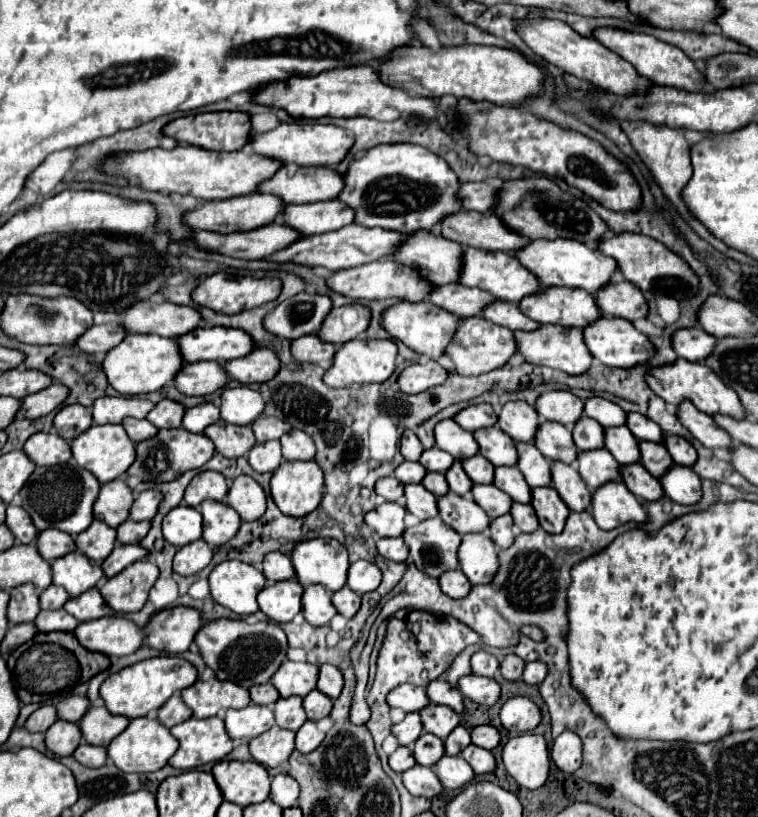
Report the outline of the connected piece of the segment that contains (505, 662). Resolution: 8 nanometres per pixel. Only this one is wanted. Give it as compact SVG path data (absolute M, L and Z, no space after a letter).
M507 654L507 656L501 660L499 670L501 670L503 678L507 678L507 680L519 680L519 678L521 678L521 672L523 672L523 666L525 666L525 662L523 662L519 656Z

